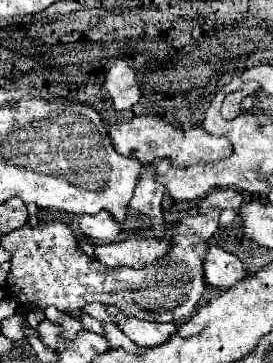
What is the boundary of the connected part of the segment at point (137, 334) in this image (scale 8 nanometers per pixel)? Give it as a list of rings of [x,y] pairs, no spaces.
[[[106,305],[106,311],[118,319],[118,327],[140,347],[160,345],[172,331],[176,331],[176,323],[156,323],[156,321],[144,321],[136,317],[126,317],[116,305]]]

